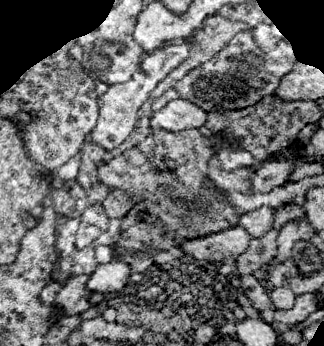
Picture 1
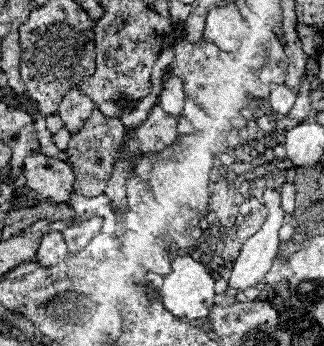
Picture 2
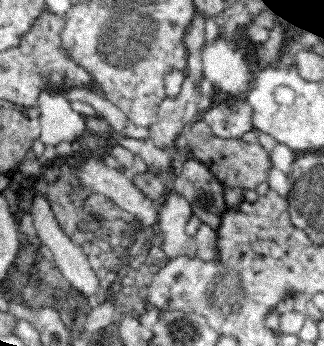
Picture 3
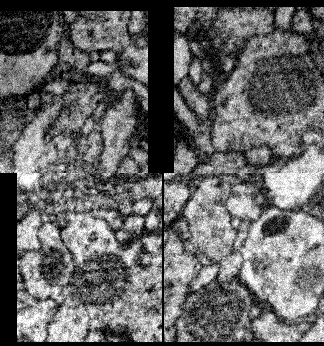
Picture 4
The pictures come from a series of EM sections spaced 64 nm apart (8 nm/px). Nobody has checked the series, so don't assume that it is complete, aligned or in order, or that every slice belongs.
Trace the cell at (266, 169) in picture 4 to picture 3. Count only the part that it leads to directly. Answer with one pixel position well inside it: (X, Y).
(195, 41)

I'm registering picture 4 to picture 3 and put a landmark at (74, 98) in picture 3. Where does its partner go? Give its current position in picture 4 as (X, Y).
(198, 67)

